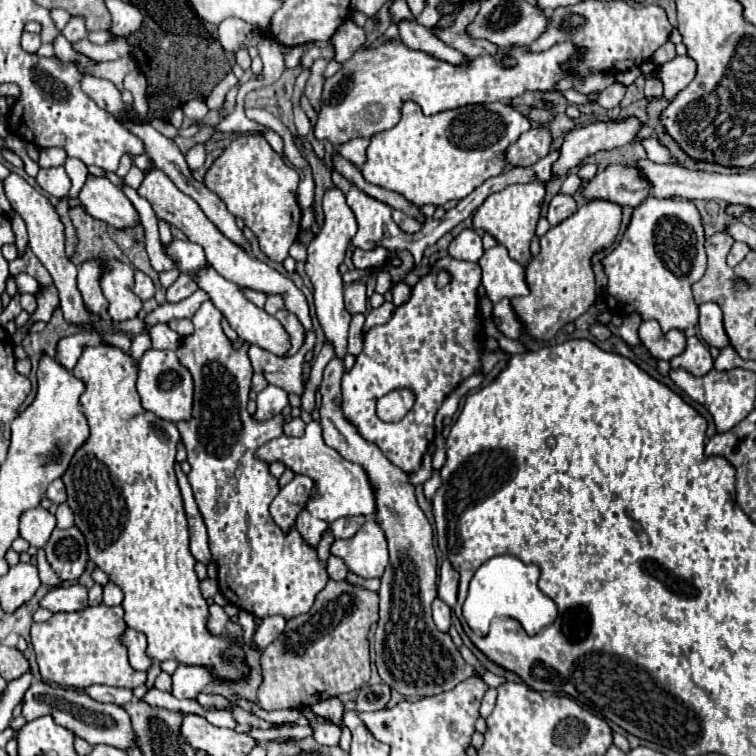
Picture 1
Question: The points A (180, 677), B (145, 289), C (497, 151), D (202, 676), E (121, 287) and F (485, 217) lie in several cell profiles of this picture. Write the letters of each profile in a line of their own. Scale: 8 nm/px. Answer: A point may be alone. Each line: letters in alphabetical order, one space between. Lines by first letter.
A D
B
C
E
F

